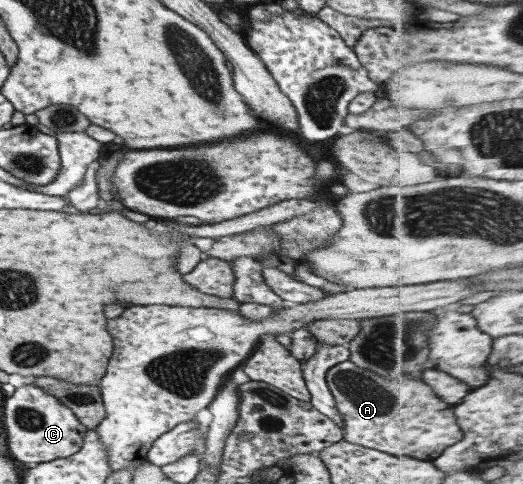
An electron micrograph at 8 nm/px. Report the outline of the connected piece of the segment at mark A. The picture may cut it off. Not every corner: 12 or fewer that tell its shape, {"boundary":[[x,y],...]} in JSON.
{"boundary":[[349,360],[326,386],[353,445],[433,462],[464,438],[422,378]]}

